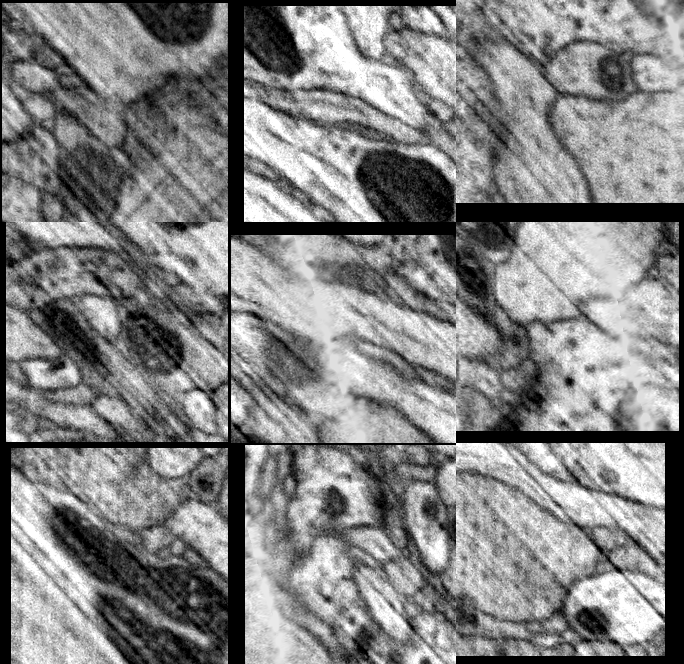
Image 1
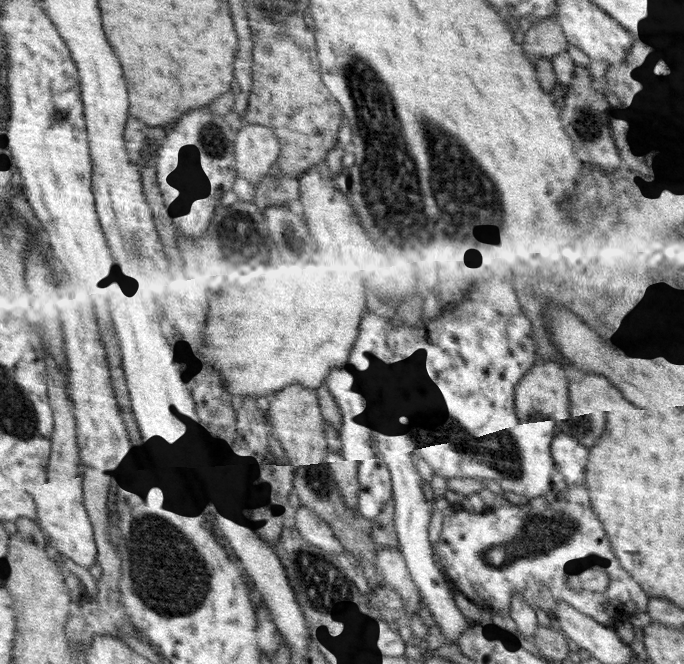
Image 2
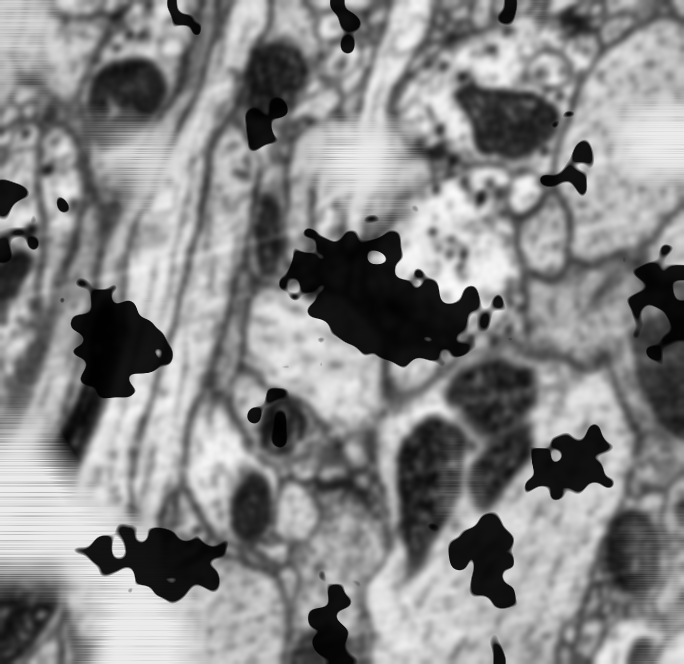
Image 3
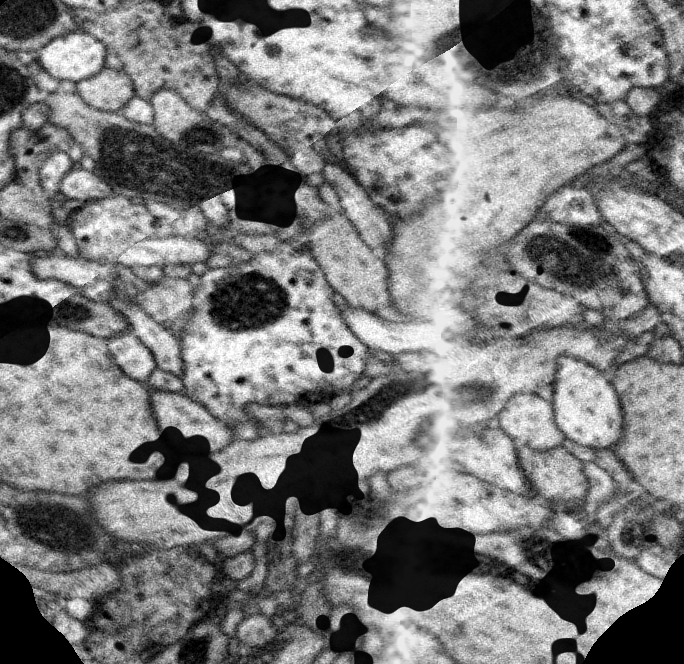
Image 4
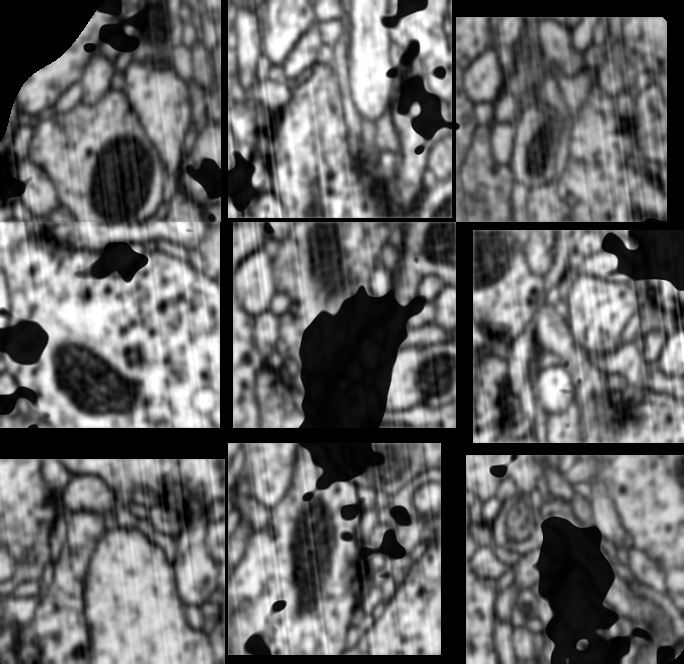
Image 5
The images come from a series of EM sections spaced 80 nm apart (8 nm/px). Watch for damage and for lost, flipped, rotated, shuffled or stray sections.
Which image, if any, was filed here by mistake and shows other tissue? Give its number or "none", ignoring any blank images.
5

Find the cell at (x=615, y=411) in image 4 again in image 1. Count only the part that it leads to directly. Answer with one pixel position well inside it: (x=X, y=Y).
(x=620, y=606)

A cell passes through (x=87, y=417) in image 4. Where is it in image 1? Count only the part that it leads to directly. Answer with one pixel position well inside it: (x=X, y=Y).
(x=675, y=191)

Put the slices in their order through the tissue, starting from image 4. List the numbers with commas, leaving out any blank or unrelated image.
4, 1, 2, 3

